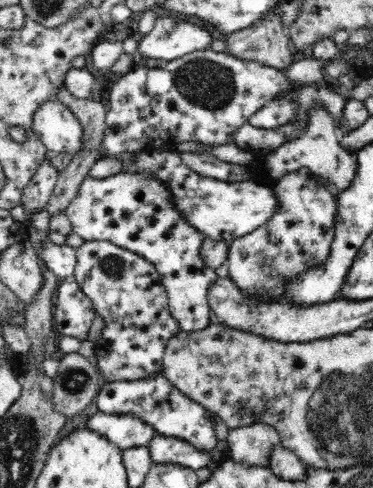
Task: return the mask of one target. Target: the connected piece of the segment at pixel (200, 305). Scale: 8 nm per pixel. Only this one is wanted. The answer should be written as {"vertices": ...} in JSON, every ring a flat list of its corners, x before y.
{"vertices":[[130,169,106,178,83,178,78,194,63,210,68,217,72,232,81,236,84,241,108,241,117,244,120,248,142,256,143,260,156,267,160,275,162,287,166,289,166,301,170,315,176,319,182,331,201,331,210,325,209,290,219,276,214,269,204,265,201,258,201,248,206,236,194,228,177,209,173,201,173,194,169,186,165,185,157,176,145,170]]}

